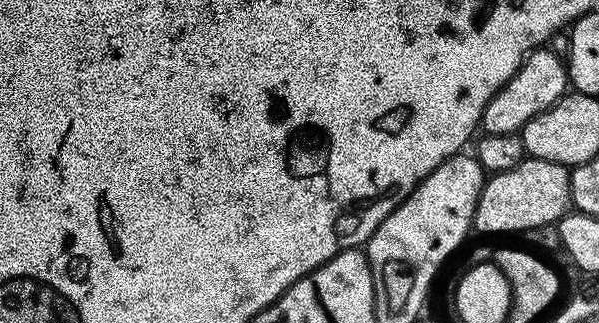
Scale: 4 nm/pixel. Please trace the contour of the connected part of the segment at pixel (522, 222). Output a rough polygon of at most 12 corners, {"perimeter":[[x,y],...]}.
{"perimeter":[[524,159],[484,185],[485,235],[558,226],[572,209],[571,169]]}

